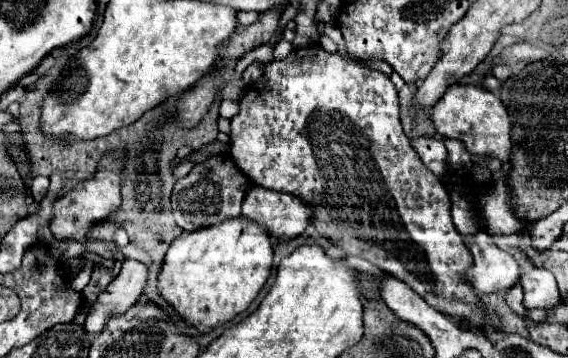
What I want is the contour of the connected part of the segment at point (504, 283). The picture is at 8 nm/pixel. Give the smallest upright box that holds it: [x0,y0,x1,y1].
[463,229,519,294]

